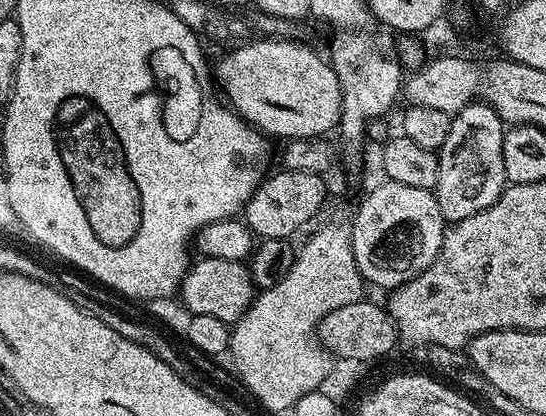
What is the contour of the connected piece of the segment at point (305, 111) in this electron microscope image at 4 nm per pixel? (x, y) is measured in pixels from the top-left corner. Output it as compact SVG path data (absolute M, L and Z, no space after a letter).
M266 36L256 39L256 42L248 40L241 46L228 49L218 59L219 67L214 67L214 81L225 98L227 93L226 101L231 109L250 126L254 126L256 130L272 139L319 140L322 139L322 134L327 134L330 130L332 133L338 127L339 117L343 111L343 93L335 70L325 61L324 55L322 58L309 47L295 42L296 40Z

